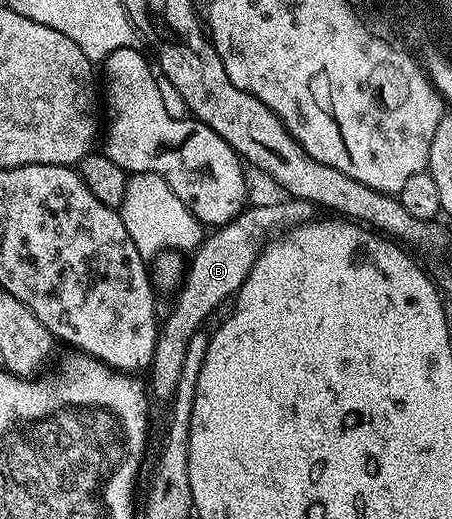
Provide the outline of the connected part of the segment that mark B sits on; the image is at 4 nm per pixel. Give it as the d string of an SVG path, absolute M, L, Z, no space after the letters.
M287 197L285 201L266 202L263 206L252 207L251 205L243 209L242 213L231 222L211 229L203 237L197 250L193 251L191 258L194 259L191 262L189 260L185 267L182 284L176 294L178 303L171 308L167 318L165 315L161 323L154 349L154 359L150 362L148 388L157 401L159 398L160 401L169 403L173 399L176 384L180 384L180 372L184 368L184 352L188 352L188 344L192 336L205 327L202 325L205 324L206 317L225 298L230 300L237 295L244 280L248 280L248 272L252 272L252 264L262 253L268 239L287 228L309 222L315 217L314 204L291 197Z

